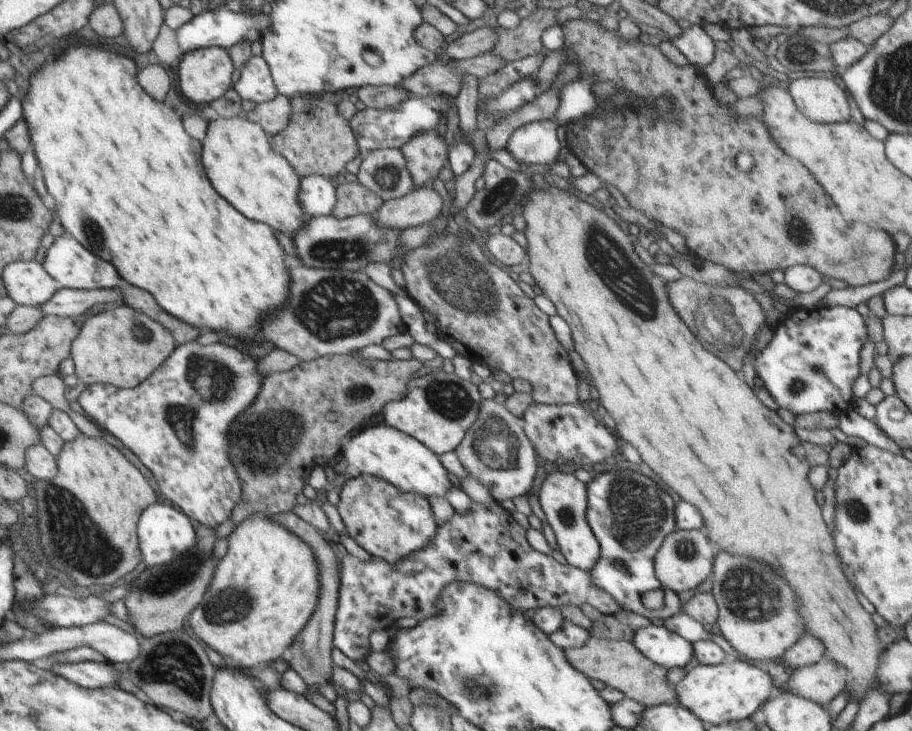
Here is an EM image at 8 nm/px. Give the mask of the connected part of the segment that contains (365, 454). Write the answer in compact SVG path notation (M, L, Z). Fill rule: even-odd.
M386 423L368 426L364 430L343 438L340 448L344 460L356 466L364 475L378 477L391 482L404 492L415 492L425 496L440 496L445 498L447 490L452 486L448 479L448 471L442 466L439 456L434 454L413 436L399 431Z

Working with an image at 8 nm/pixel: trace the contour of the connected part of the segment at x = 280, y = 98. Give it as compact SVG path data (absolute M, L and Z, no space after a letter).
M278 94L244 115L248 120L258 123L272 137L287 127L291 115L291 103L291 98Z

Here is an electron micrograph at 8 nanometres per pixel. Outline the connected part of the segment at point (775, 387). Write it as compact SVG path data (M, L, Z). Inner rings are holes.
M842 305L835 307L818 306L813 309L796 308L793 310L790 316L786 316L784 320L781 319L780 322L775 327L773 327L773 329L774 334L773 337L770 338L770 343L762 350L762 352L756 355L754 365L757 376L760 377L762 382L764 382L764 386L762 386L762 388L766 388L766 390L770 392L770 396L774 398L774 402L776 402L780 408L786 408L786 410L790 410L790 412L792 412L792 414L795 416L820 411L828 411L836 416L841 416L850 410L854 410L855 400L853 396L853 386L856 382L856 379L858 378L858 375L861 373L861 368L859 365L861 359L861 350L863 344L869 338L867 333L867 321L864 320L860 313L858 313L855 308L845 307Z

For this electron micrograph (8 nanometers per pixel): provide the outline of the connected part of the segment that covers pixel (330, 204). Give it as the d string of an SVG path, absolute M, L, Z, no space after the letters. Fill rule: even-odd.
M308 175L299 182L298 200L306 218L325 217L331 214L336 204L336 185L326 177Z

